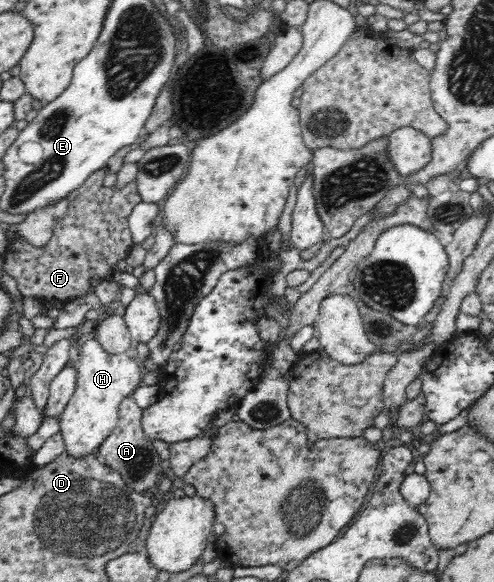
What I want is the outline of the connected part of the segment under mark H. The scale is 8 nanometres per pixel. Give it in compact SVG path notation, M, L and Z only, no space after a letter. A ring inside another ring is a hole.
M97 339L80 341L81 351L75 364L76 390L70 397L59 420L65 450L72 457L81 457L98 449L107 436L112 434L119 417L119 404L141 385L143 374L132 354L112 354L104 350Z

